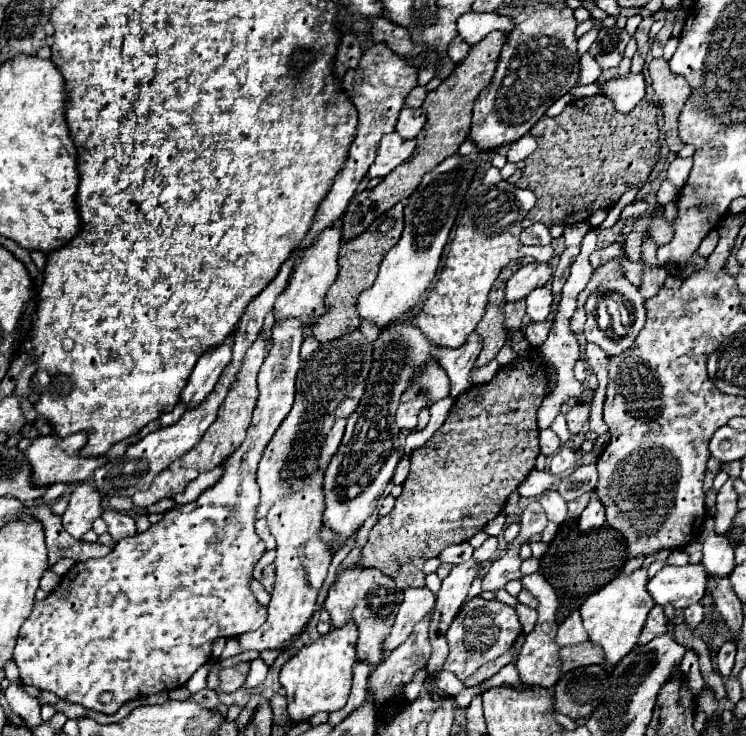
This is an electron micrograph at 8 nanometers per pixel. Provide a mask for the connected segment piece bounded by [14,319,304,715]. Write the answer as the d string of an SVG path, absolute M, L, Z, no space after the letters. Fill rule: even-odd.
M300 319L274 323L272 347L258 373L260 397L246 439L222 461L224 473L212 487L202 491L196 501L168 509L164 519L150 525L148 531L118 541L110 555L76 563L46 599L34 603L34 611L24 621L14 647L24 685L52 691L64 701L112 715L126 701L186 685L196 669L210 661L212 643L216 639L240 637L242 633L256 631L266 621L266 607L256 601L250 589L254 567L266 551L264 541L254 529L260 503L256 471L266 445L292 409L302 341L304 325ZM102 693L112 693L112 701L100 703Z

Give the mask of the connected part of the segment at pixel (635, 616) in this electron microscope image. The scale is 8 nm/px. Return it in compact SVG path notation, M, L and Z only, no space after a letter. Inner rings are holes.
M636 569L634 573L620 575L616 581L608 583L600 593L594 593L584 601L580 607L580 615L584 621L584 629L590 635L590 641L600 645L606 655L606 663L618 663L626 653L630 653L636 645L636 639L644 627L644 621L654 607L654 599L648 595L646 589L648 583L648 571Z

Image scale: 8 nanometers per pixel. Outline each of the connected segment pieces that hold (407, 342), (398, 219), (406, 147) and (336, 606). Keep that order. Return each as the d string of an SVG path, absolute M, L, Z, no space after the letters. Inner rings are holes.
M396 319L390 325L386 325L380 331L378 339L374 341L374 361L366 381L364 395L356 411L348 417L342 445L336 451L336 457L332 457L324 475L326 493L324 525L338 533L338 539L334 541L334 551L342 543L346 543L356 533L360 523L364 523L372 515L374 507L378 505L378 499L382 497L386 485L394 475L394 469L402 457L398 441L400 429L394 421L394 415L400 405L400 397L410 385L410 381L420 373L422 365L426 365L432 359L446 371L454 395L460 395L464 393L464 389L472 385L470 371L474 367L476 357L482 351L482 339L476 331L468 335L466 343L460 349L440 349L432 345L426 339L426 335L412 323L410 325L400 323L402 319Z
M398 203L394 205L390 211L386 211L384 215L380 215L370 227L368 231L364 231L360 237L346 241L340 249L340 273L338 279L330 285L328 293L326 293L326 313L324 317L320 317L318 321L314 321L310 325L310 333L320 341L334 341L346 333L350 333L352 329L356 329L360 325L360 317L356 313L356 301L358 295L364 289L370 289L376 275L378 275L378 265L382 263L384 255L396 245L396 241L400 239L404 229L404 205Z
M396 131L388 133L380 139L376 161L368 169L370 177L386 177L392 169L396 169L400 163L404 163L412 151L416 149L416 139L404 139Z
M352 565L352 567L342 569L342 573L336 577L336 581L330 587L330 593L326 597L324 609L330 613L334 627L342 627L348 621L358 623L358 631L360 631L360 639L356 645L358 659L368 661L370 665L376 665L382 661L382 657L380 657L382 641L384 641L388 629L392 627L400 601L402 601L402 591L394 585L394 581L388 575L384 575L382 571L372 569L372 567L368 569L362 565Z

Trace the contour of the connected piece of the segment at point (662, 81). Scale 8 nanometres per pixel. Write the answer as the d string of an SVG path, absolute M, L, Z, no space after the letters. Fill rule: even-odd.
M652 59L648 67L648 75L652 79L652 87L660 99L662 113L664 113L664 129L666 129L666 143L670 151L680 151L684 143L678 137L678 115L690 97L690 83L670 71L666 59Z

